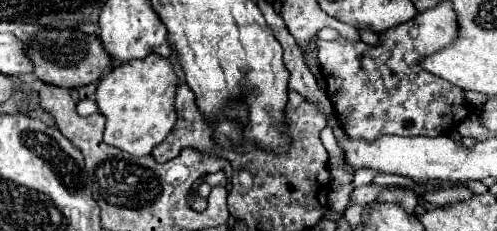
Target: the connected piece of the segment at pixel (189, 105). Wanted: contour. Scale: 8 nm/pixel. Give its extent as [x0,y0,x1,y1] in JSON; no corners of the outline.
[153,81,213,163]

